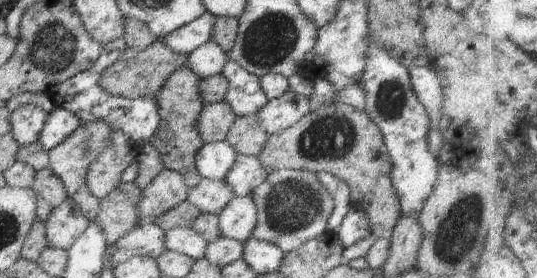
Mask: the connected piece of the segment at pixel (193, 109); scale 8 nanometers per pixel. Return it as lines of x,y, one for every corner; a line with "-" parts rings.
183,67
169,76
154,101
161,118
157,133
150,137
151,144
159,153
165,170
173,170
182,175
188,189
196,188
203,178
198,174
195,158
203,147
204,141
199,133
199,118
205,107
199,95
199,84
202,78
188,67

